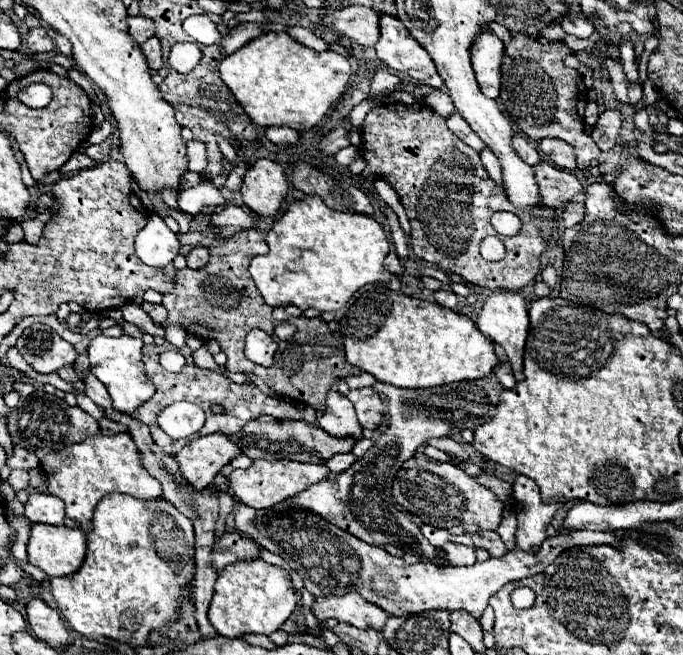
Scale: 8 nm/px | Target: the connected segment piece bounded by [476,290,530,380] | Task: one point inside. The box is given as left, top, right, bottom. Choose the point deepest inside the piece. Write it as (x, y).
(504, 317)

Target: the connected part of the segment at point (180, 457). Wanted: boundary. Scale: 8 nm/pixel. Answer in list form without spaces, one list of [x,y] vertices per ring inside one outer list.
[[[214,432],[186,444],[176,454],[176,462],[180,464],[180,472],[188,480],[188,484],[194,490],[204,490],[212,484],[220,468],[226,466],[238,454],[240,448],[230,442],[226,434]]]

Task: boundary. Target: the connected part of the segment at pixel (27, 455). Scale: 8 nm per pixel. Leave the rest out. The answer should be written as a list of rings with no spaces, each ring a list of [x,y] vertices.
[[[15,447],[12,455],[7,459],[6,465],[11,469],[29,470],[38,467],[39,463],[39,459],[34,453]]]

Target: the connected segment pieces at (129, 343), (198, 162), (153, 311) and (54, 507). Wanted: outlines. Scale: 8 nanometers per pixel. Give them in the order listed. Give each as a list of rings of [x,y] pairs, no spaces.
[[[122,334],[118,338],[96,336],[88,344],[88,358],[90,358],[94,376],[108,388],[114,402],[114,410],[124,414],[130,414],[130,410],[138,410],[154,394],[154,384],[144,372],[142,346],[144,346],[142,338],[134,338],[128,334]]]
[[[192,140],[190,144],[188,144],[188,154],[186,154],[186,158],[188,158],[188,168],[192,170],[192,172],[204,172],[206,170],[206,150],[204,150],[204,144],[202,142],[198,142],[198,140]]]
[[[142,302],[142,310],[144,310],[146,314],[150,314],[150,318],[152,318],[156,324],[162,324],[162,322],[166,320],[166,316],[168,316],[168,312],[164,310],[164,306],[162,306],[162,304]]]
[[[32,492],[28,496],[28,502],[24,504],[24,514],[28,516],[30,522],[62,526],[64,524],[64,502],[52,494]]]

